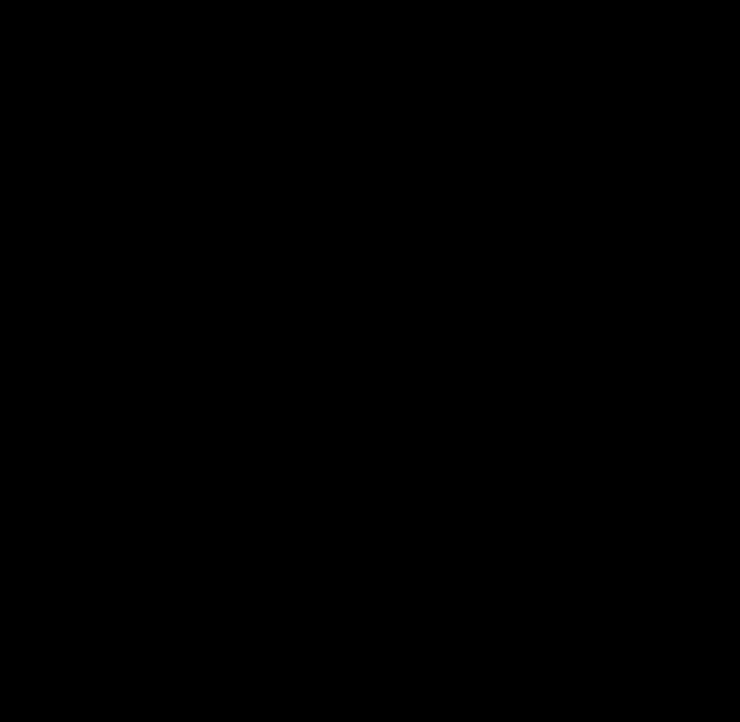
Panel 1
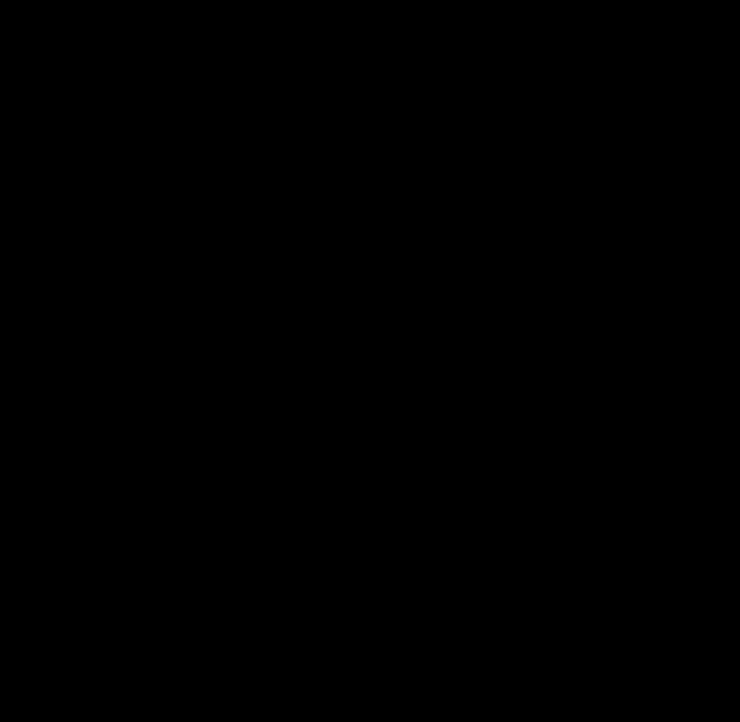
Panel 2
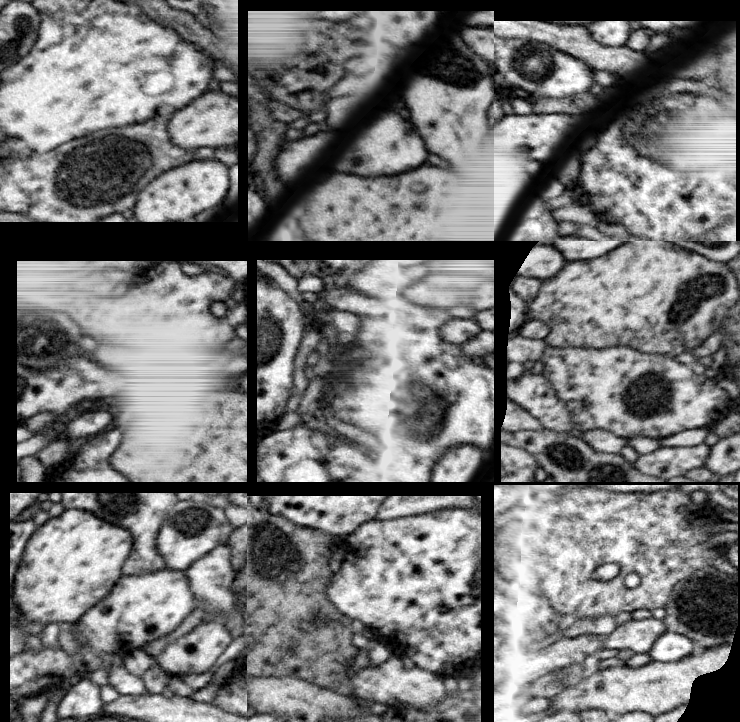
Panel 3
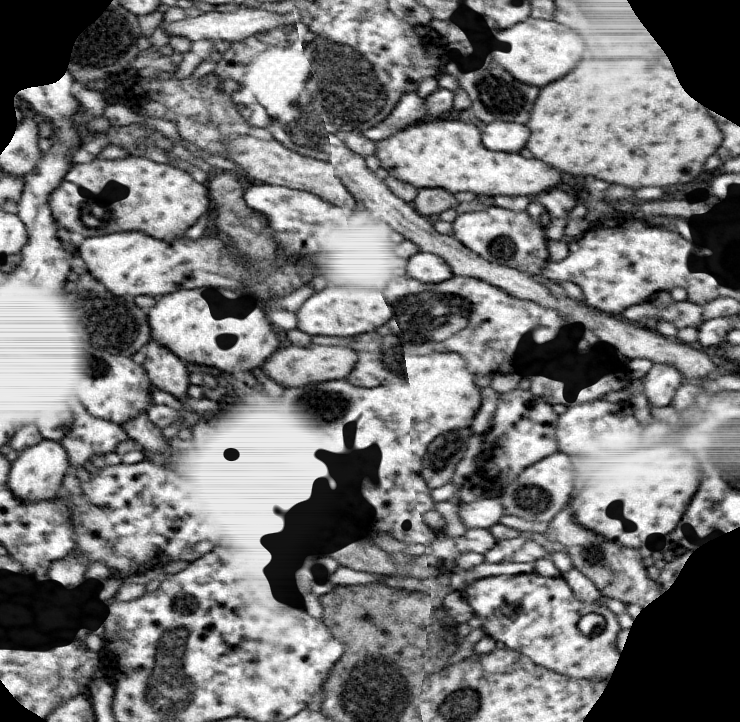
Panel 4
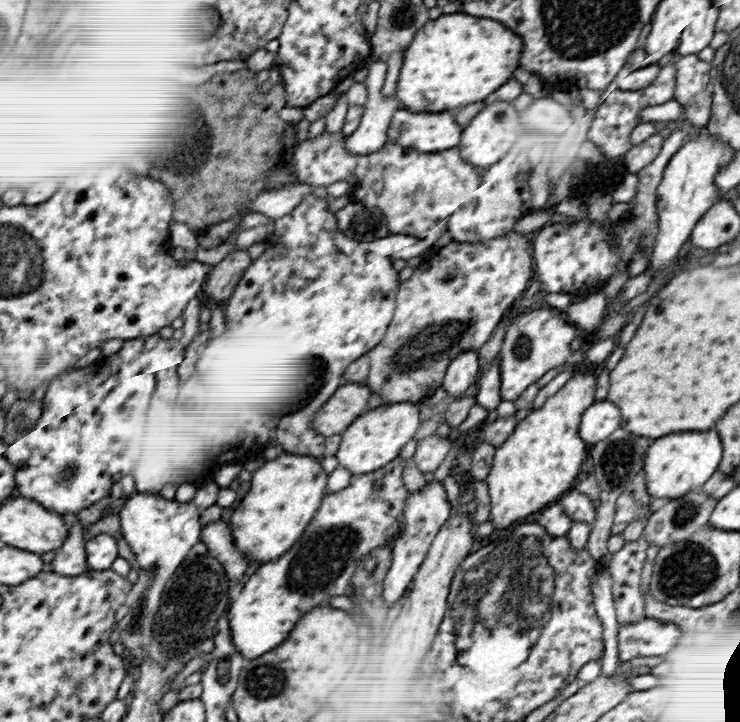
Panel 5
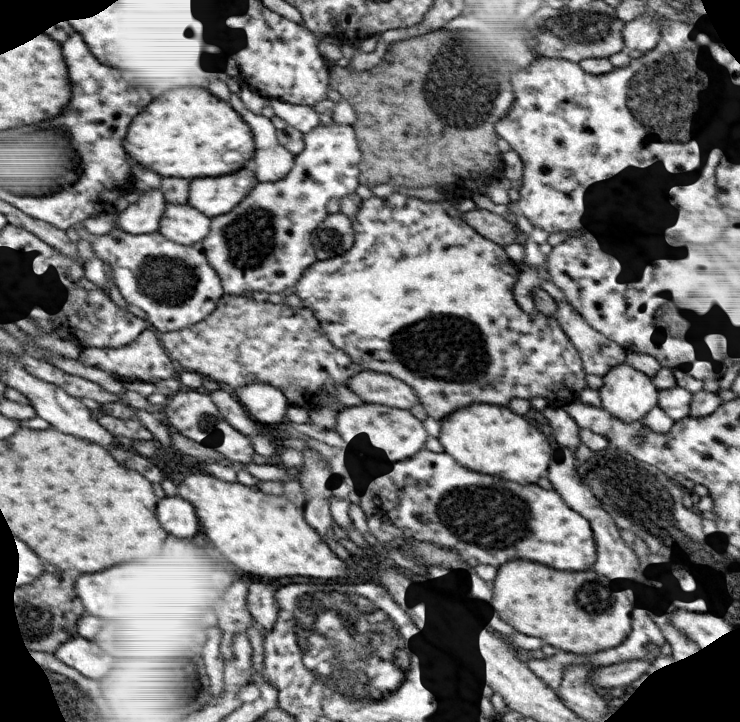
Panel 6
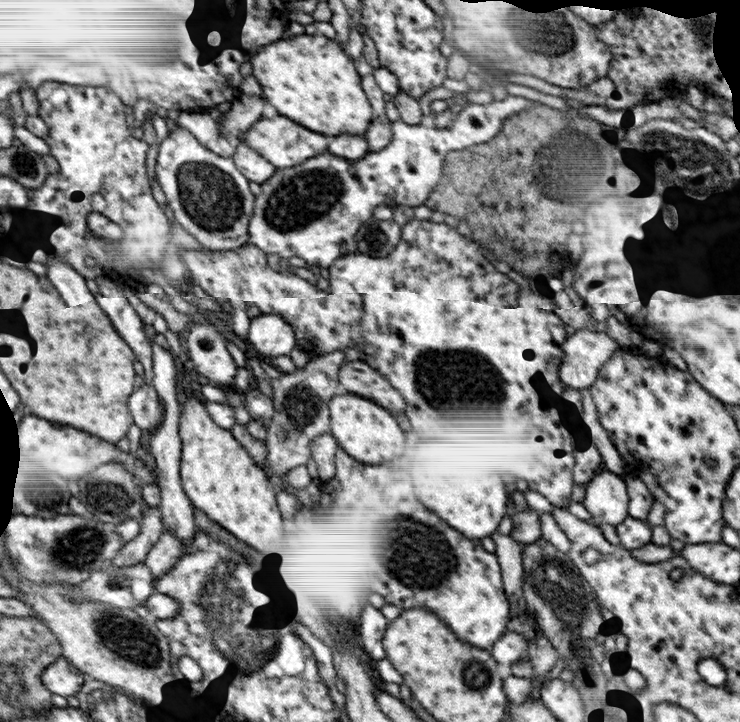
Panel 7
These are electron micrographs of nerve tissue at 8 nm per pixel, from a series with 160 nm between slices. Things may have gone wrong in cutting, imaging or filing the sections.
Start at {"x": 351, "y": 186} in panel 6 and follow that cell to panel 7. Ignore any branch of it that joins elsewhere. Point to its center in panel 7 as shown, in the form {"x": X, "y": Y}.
{"x": 314, "y": 212}

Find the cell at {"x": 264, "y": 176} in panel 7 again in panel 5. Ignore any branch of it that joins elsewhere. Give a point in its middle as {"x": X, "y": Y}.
{"x": 485, "y": 141}

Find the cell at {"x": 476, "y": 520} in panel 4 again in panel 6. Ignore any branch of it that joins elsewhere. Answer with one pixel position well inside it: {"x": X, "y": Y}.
{"x": 272, "y": 161}

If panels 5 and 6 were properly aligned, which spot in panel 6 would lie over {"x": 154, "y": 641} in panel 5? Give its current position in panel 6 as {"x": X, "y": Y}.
{"x": 672, "y": 510}

